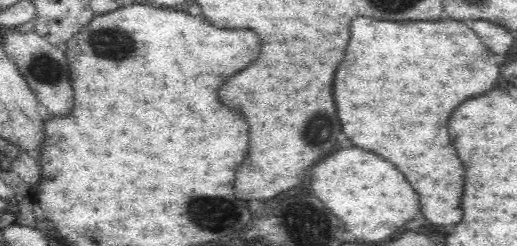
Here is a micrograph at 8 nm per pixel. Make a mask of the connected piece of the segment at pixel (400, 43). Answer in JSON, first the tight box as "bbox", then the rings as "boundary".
{"bbox":[334,17,500,225],"boundary":[[[358,17],[352,25],[346,59],[342,61],[334,79],[334,91],[338,115],[348,139],[356,147],[378,153],[402,169],[406,179],[420,193],[422,211],[434,225],[458,225],[464,213],[464,165],[448,137],[448,121],[460,103],[490,91],[498,77],[500,67],[494,63],[490,51],[464,23],[452,19],[392,23]]]}

